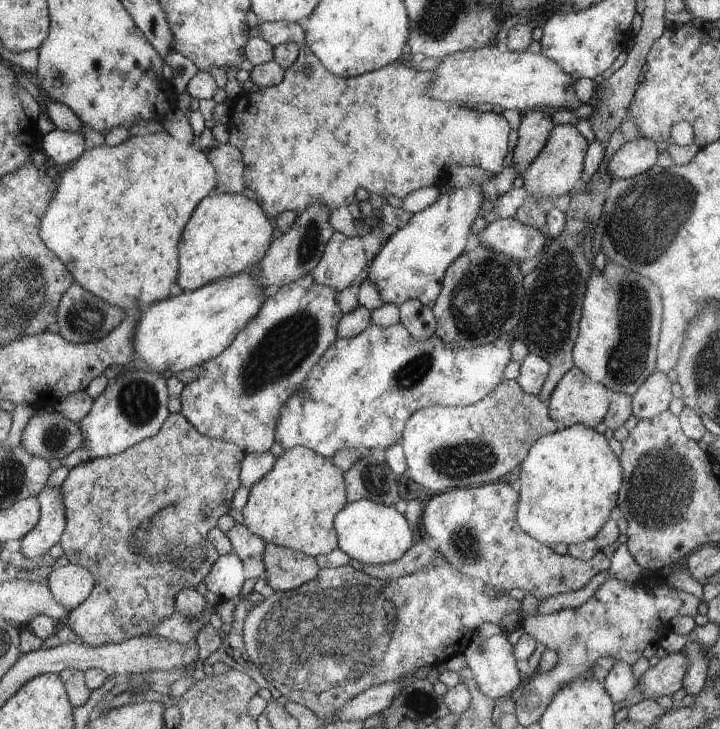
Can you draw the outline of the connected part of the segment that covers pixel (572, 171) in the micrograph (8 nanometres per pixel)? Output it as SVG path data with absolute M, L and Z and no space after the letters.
M573 124L554 126L550 136L540 154L528 166L528 170L521 176L524 190L534 201L540 198L556 200L559 196L570 194L582 174L582 162L589 142Z

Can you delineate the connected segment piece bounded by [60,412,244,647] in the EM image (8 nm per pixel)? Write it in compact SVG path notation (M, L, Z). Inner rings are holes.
M178 412L167 418L166 424L158 434L131 446L123 453L95 458L72 467L60 486L64 499L64 514L67 515L67 526L60 539L60 546L64 549L70 564L91 571L95 579L95 588L86 601L69 612L62 624L68 626L86 646L99 647L120 644L139 636L150 637L150 630L156 628L158 622L162 622L164 618L172 618L178 592L196 588L202 580L206 580L207 574L218 561L220 554L207 539L207 534L216 526L218 518L228 514L230 510L230 500L240 486L239 475L242 473L243 461L242 448L231 442L200 434L200 431ZM168 506L182 508L184 524L192 522L192 518L196 522L198 516L198 524L192 524L198 528L200 536L198 554L188 558L180 556L178 562L150 562L142 554L132 554L128 540L134 534L134 530L144 520L150 520L154 514ZM162 566L168 568L168 584L172 588L166 588L166 572L156 572L156 568Z

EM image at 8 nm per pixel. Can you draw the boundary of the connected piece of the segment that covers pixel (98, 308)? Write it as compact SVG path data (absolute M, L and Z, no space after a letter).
M74 283L70 289L64 293L62 303L58 310L58 334L72 344L86 344L96 342L110 334L126 317L127 313L119 306L112 306L104 299L98 298L85 287Z

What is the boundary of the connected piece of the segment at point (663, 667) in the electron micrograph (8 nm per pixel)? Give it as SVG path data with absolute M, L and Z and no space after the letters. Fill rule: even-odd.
M682 650L668 653L663 659L659 659L655 666L648 669L637 680L638 690L644 694L644 698L660 698L672 696L674 692L683 686L683 678L688 670L688 658Z

